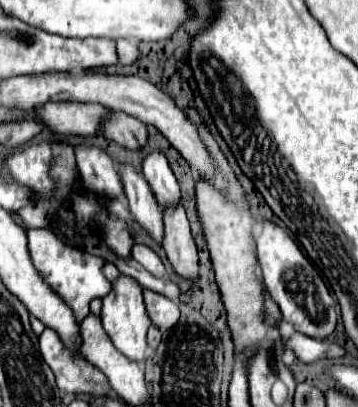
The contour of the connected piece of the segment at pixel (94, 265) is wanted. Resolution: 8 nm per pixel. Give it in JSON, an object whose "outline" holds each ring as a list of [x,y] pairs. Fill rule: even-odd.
{"outline":[[[49,227],[29,229],[27,237],[29,237],[29,253],[31,259],[35,261],[35,267],[43,273],[43,277],[47,277],[47,283],[67,301],[67,305],[71,305],[77,321],[81,321],[89,313],[89,301],[95,297],[105,297],[109,293],[109,281],[101,271],[105,259],[63,243]]]}

